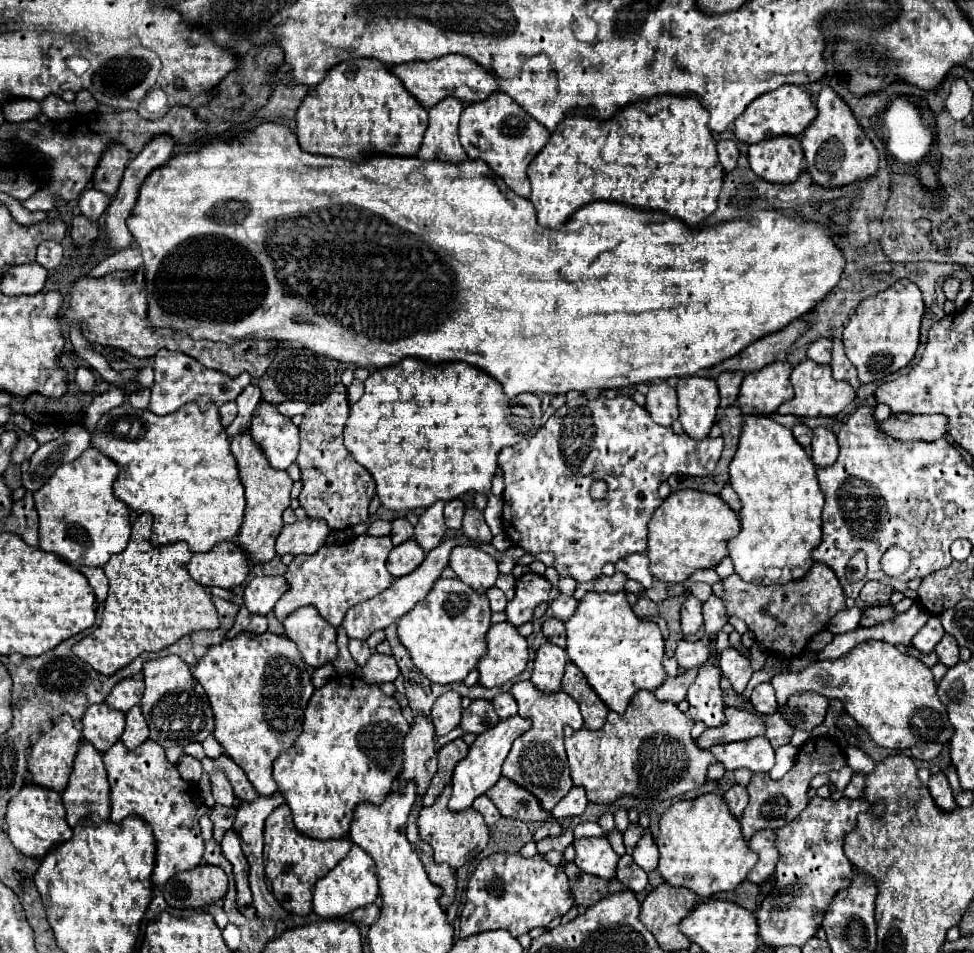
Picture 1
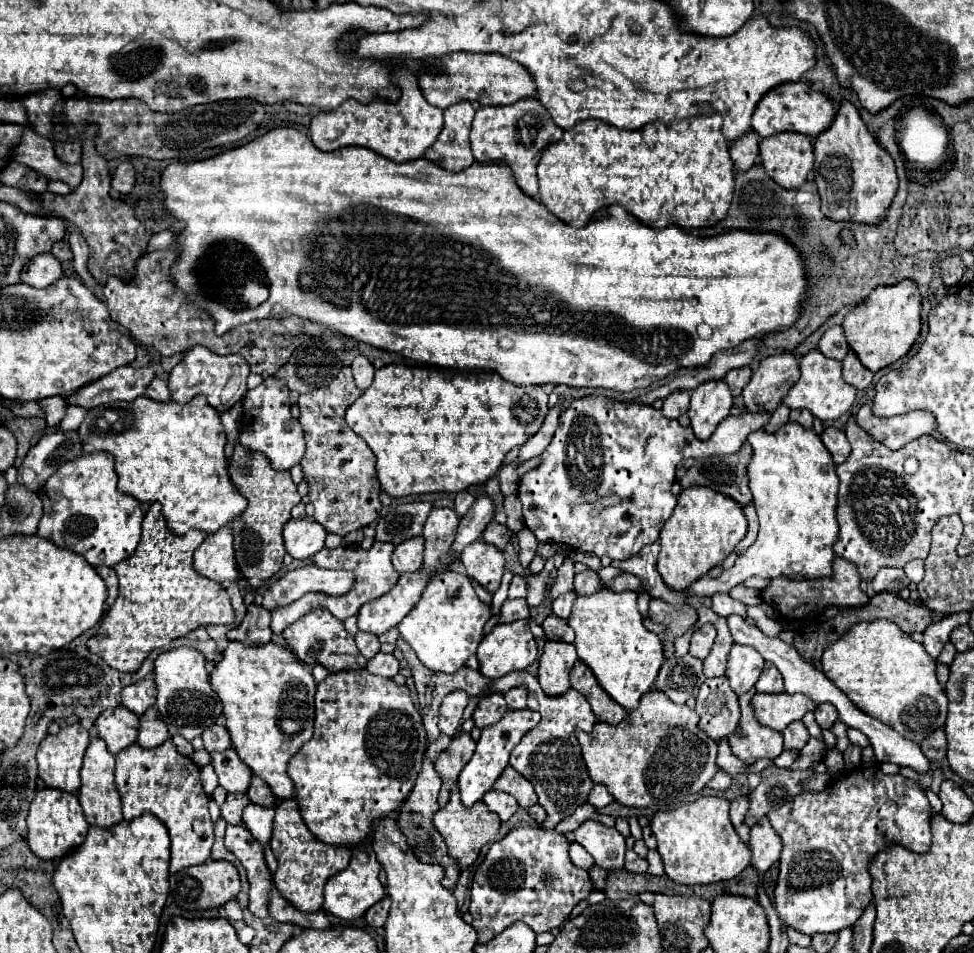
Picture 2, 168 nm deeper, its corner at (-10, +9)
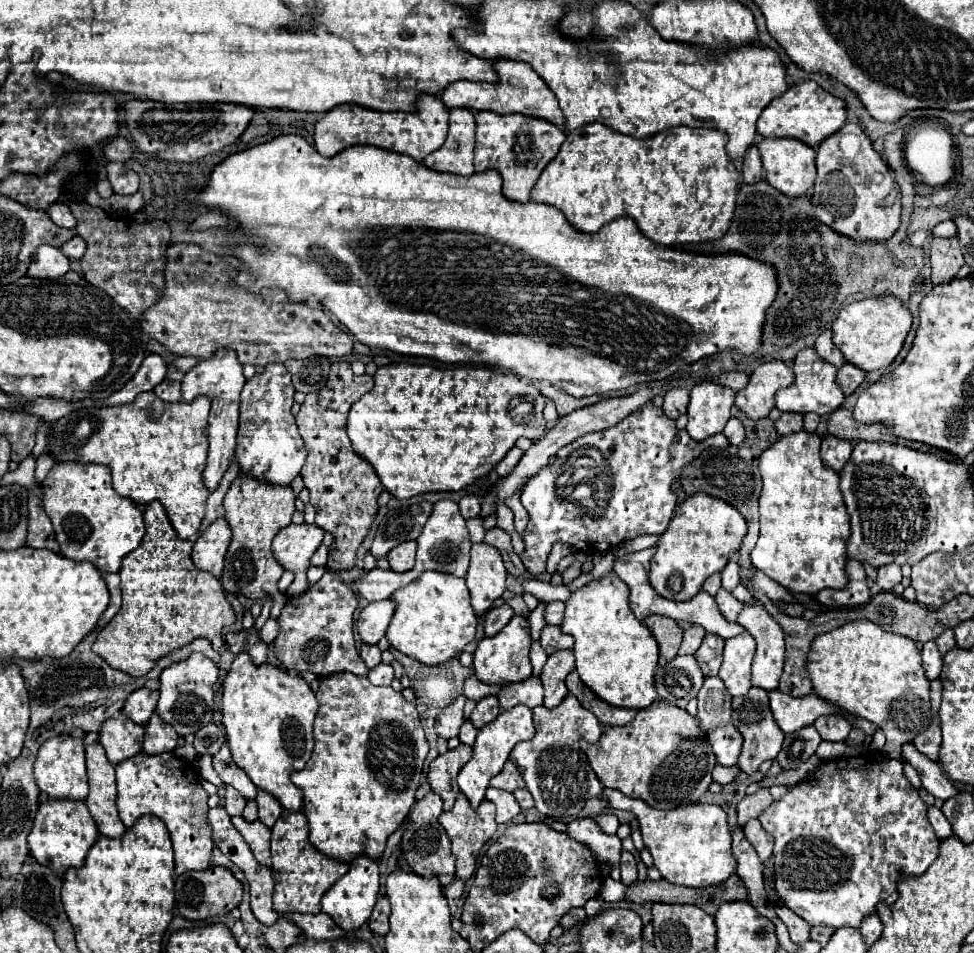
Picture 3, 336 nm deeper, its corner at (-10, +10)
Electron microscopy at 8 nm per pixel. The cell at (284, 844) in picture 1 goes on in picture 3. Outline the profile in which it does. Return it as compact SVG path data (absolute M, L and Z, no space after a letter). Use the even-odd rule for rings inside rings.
M283 811L279 821L273 825L271 835L271 857L275 871L275 911L279 913L319 913L323 893L347 873L349 865L345 861L321 855L309 843L309 827L303 811Z

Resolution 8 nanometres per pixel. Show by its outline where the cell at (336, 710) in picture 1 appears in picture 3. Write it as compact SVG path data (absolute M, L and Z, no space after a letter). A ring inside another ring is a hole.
M333 673L319 681L319 711L315 719L315 747L305 769L293 771L291 781L303 793L303 813L309 821L309 841L329 857L353 861L359 853L379 859L387 837L403 823L411 805L429 751L419 713L391 687L375 687L367 677Z

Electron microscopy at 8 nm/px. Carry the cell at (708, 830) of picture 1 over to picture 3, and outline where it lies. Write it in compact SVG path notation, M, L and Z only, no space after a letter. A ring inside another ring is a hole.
M603 789L601 799L607 803L607 807L633 811L637 815L645 847L653 855L653 865L669 883L685 887L709 887L727 881L727 877L735 873L731 829L727 823L727 813L719 805L691 803L671 811L661 811L649 807L641 799L625 797L615 789Z

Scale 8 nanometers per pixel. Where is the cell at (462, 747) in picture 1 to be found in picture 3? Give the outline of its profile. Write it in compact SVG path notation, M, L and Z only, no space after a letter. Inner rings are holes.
M459 745L457 749L449 749L447 753L439 755L435 761L429 765L429 785L435 793L441 795L443 799L443 809L451 809L455 803L455 797L459 793L457 787L457 773L461 767L471 759L473 749L469 745Z

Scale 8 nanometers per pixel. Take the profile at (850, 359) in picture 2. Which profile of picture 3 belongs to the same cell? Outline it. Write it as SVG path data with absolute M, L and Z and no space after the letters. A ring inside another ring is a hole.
M845 363L837 371L837 385L843 389L845 395L855 393L855 389L859 389L863 381L865 381L865 371L861 371L859 367L855 367L851 363Z

